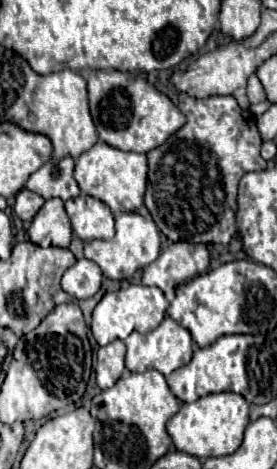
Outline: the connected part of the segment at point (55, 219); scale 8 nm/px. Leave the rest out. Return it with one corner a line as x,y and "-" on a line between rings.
60,198
46,200
46,204
34,216
28,228
28,236
38,246
60,246
60,248
70,246
74,232
70,218
64,210
64,202

